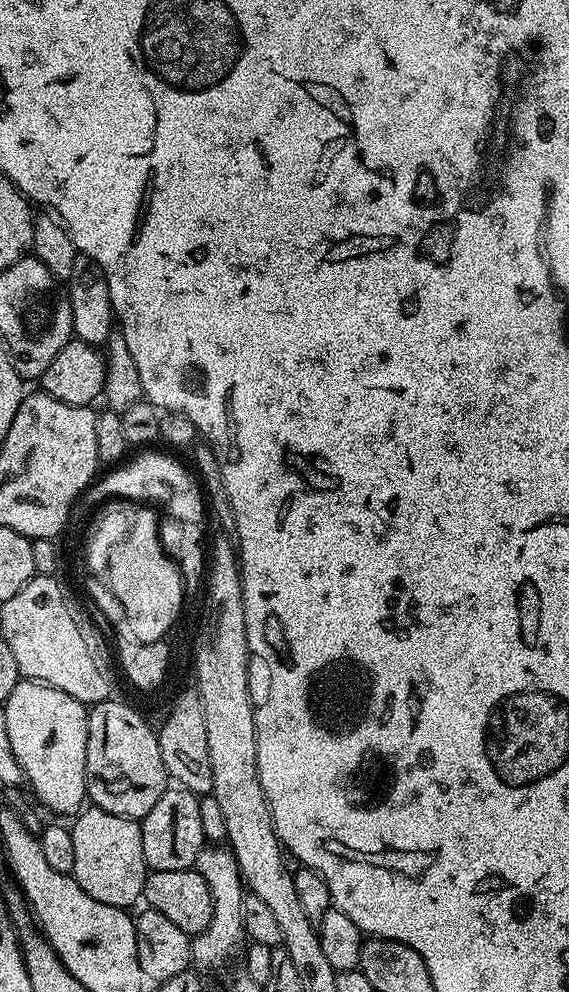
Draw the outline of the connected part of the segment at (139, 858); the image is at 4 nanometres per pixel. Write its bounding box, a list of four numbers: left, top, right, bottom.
[70,806,150,909]

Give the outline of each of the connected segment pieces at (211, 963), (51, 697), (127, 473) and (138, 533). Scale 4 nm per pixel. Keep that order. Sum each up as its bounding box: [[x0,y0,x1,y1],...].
[[192,846,246,968],[2,679,88,817],[71,448,206,525],[106,506,186,643]]

